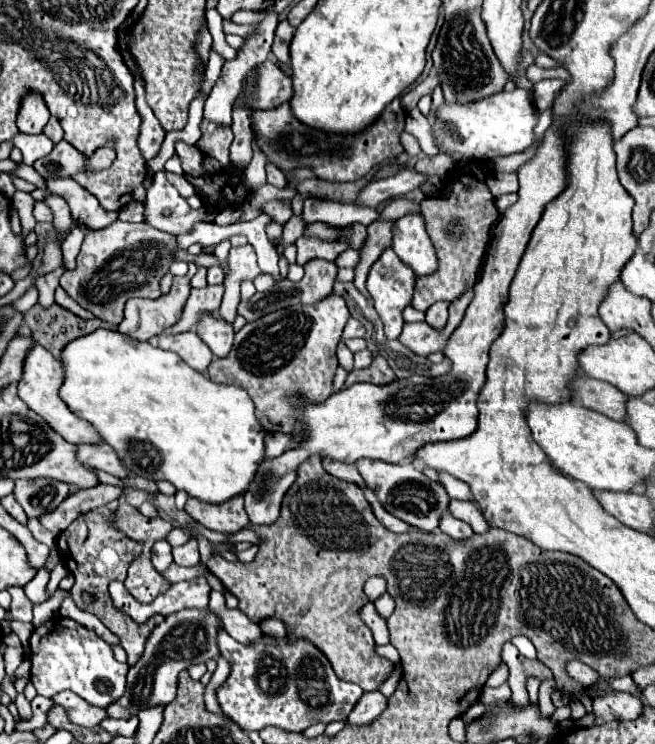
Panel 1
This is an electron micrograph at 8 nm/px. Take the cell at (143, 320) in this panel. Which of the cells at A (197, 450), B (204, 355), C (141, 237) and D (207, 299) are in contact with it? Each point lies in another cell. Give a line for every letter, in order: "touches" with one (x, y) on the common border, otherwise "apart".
A: touches (133, 337)
B: touches (161, 333)
C: touches (134, 297)
D: touches (187, 299)

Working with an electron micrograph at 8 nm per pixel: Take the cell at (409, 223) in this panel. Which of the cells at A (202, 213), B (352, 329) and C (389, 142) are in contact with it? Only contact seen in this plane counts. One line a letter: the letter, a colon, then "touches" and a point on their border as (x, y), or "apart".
A: apart
B: apart
C: apart

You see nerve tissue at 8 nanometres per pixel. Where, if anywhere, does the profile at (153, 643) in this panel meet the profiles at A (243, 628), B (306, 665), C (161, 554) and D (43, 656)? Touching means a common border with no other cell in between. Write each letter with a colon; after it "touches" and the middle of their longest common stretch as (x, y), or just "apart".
A: touches (215, 616)
B: touches (216, 640)
C: apart
D: touches (124, 689)

